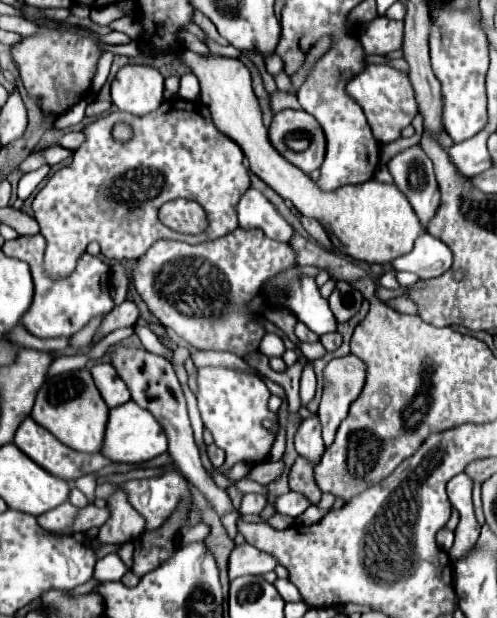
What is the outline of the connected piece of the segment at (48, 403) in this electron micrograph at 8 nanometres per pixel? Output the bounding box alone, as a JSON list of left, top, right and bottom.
[31,368,109,454]

